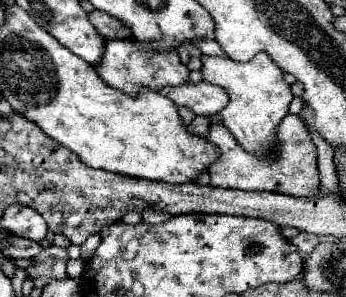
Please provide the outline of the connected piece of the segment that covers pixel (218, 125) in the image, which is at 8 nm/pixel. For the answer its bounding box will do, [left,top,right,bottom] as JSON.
[206,114,320,196]

